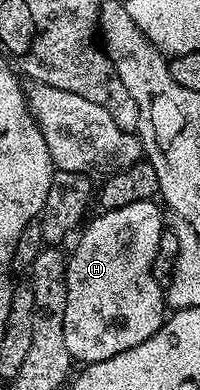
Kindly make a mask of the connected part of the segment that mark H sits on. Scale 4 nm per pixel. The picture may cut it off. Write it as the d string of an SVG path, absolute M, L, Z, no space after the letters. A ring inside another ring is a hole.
M152 200L128 203L126 206L103 211L81 231L81 238L67 257L65 276L67 296L64 306L63 329L66 350L70 351L73 361L89 364L105 361L106 358L124 353L134 346L141 345L159 330L166 319L166 294L163 285L153 274L154 254L164 231L162 214Z

